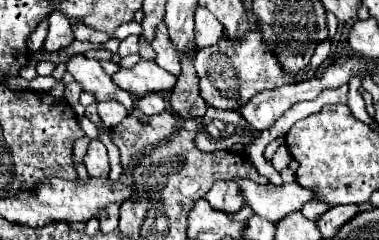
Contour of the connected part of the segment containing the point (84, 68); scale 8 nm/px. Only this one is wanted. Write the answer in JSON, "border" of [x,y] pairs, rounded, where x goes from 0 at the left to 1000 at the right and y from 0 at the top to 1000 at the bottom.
{"border":[[[190,225],[174,242],[169,267],[174,267],[174,292],[195,317],[195,333],[216,350],[222,383],[248,392],[253,417],[306,417],[327,433],[338,467],[348,467],[354,450],[348,400],[332,375],[317,375],[317,358],[296,342],[296,325],[269,292],[259,250],[227,242],[222,225]]]}

